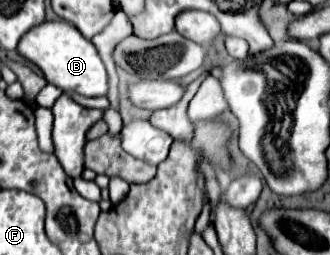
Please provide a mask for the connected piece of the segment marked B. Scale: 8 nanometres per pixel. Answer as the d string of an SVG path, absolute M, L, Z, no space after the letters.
M44 21L30 29L18 45L18 53L40 67L44 79L66 93L80 93L84 97L100 97L108 93L108 73L106 67L92 45L90 39L82 37L82 33L68 25L66 21Z

